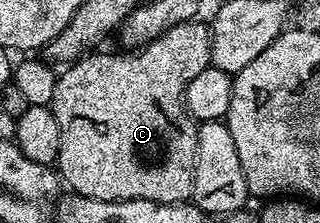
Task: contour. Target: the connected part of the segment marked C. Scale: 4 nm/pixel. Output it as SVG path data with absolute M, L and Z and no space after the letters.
M193 19L183 21L174 27L170 27L158 39L154 39L148 45L137 48L135 51L120 51L124 53L96 53L100 51L92 51L80 58L79 61L71 62L67 66L65 73L61 72L56 78L56 86L54 87L54 95L52 96L51 111L54 119L58 119L58 131L62 131L62 143L60 150L56 156L56 165L58 166L59 176L62 178L63 184L72 188L71 192L77 197L85 197L86 199L102 199L103 201L129 201L130 199L146 199L154 203L166 203L167 205L178 205L187 202L192 196L192 188L194 187L194 167L196 166L196 152L198 151L198 135L196 134L196 126L198 124L195 117L188 112L186 104L186 94L188 92L188 84L196 75L202 75L202 71L212 65L212 35L207 24L203 25L203 20Z

